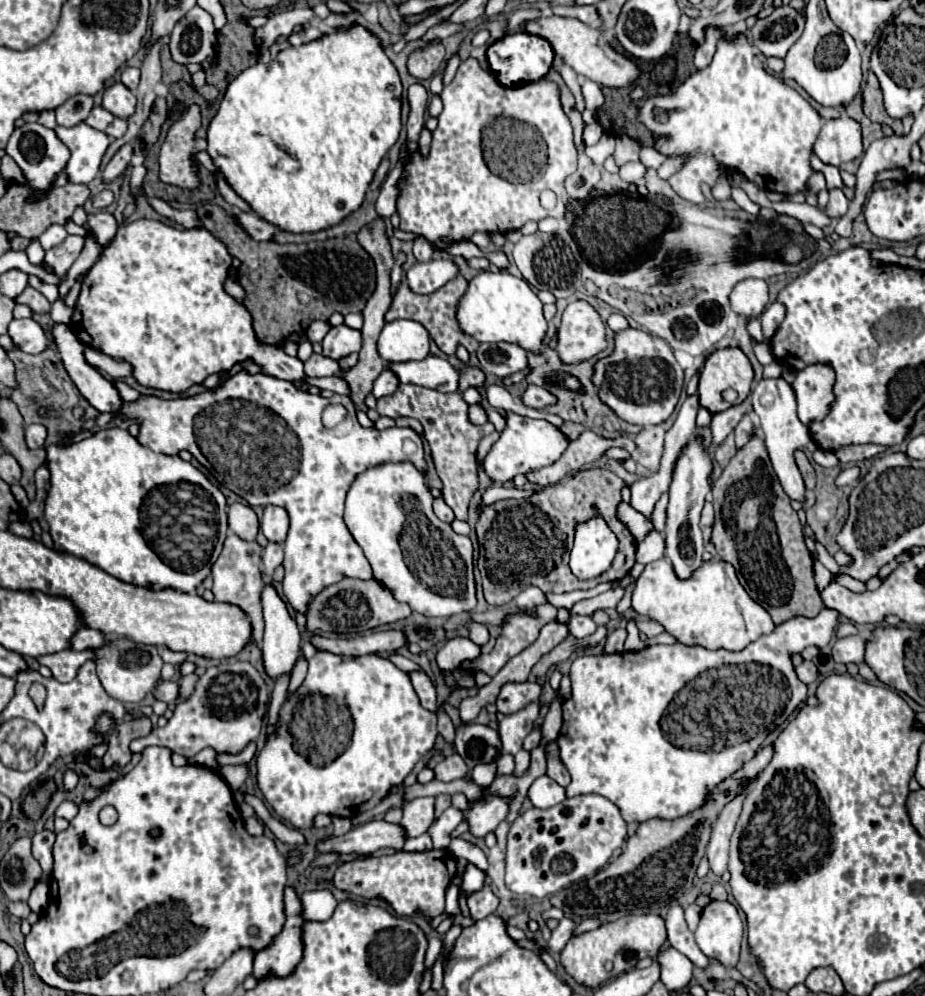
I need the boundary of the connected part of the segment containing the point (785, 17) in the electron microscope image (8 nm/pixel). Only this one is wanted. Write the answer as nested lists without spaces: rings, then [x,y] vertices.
[[[779,6],[771,16],[755,22],[753,28],[745,32],[749,42],[765,58],[785,58],[789,48],[799,40],[805,26],[805,12],[793,6]]]

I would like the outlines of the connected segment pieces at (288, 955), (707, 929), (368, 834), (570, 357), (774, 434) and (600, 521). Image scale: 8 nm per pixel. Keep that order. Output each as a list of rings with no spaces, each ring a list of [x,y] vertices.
[[[293,886],[284,889],[285,926],[271,940],[269,946],[255,954],[253,976],[263,978],[287,978],[295,972],[295,966],[303,960],[303,904]]]
[[[711,902],[703,908],[695,942],[707,958],[719,960],[725,968],[733,968],[739,960],[741,938],[743,922],[733,904]]]
[[[371,820],[367,824],[351,828],[343,836],[327,836],[317,842],[321,854],[373,854],[379,848],[391,846],[401,850],[405,844],[405,830],[399,824],[389,824],[385,820]]]
[[[577,300],[563,312],[557,350],[563,362],[581,362],[605,350],[605,324],[591,304]]]
[[[777,378],[777,380],[761,380],[753,392],[751,392],[751,398],[753,398],[753,410],[761,422],[761,430],[765,434],[765,446],[767,446],[767,452],[769,452],[769,458],[771,458],[771,464],[773,464],[773,470],[785,490],[785,494],[803,504],[805,502],[805,484],[803,484],[803,478],[801,478],[801,472],[795,464],[795,458],[793,458],[793,452],[797,448],[801,448],[803,444],[813,444],[811,440],[811,434],[809,434],[809,428],[803,426],[797,418],[797,404],[795,404],[795,394],[793,394],[793,388],[783,380],[783,378]]]
[[[601,514],[591,516],[575,526],[575,544],[569,568],[579,580],[599,578],[613,564],[619,540]]]

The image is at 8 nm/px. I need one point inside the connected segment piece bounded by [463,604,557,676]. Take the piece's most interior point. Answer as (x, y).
(521, 631)

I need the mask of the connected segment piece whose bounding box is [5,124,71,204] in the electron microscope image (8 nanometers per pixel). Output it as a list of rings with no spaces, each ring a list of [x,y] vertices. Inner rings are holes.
[[[25,124],[23,128],[15,128],[15,132],[9,138],[9,144],[7,144],[5,152],[21,168],[21,172],[25,176],[25,182],[23,184],[31,190],[29,192],[29,198],[27,198],[27,202],[31,202],[31,204],[41,202],[47,196],[47,192],[53,190],[53,182],[65,170],[67,158],[71,158],[71,152],[55,136],[55,132],[49,130],[49,128],[45,128],[45,126],[41,126],[41,124]]]

